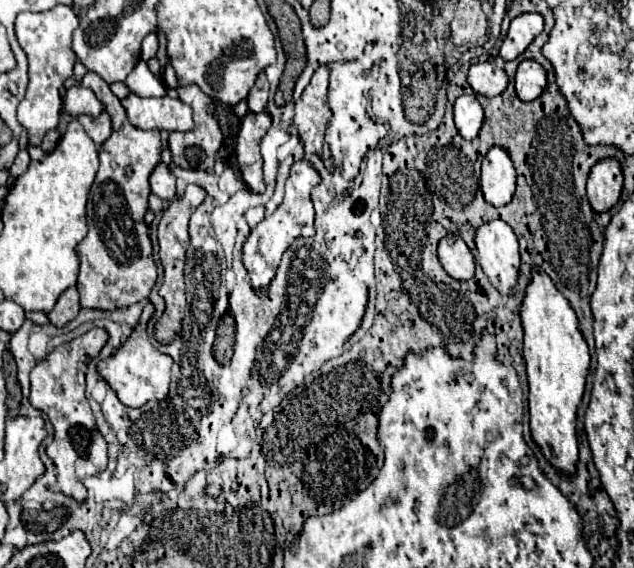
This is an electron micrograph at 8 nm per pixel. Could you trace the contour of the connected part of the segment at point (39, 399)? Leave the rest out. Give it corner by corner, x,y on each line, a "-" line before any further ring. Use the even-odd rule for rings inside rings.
70,341
60,347
56,347
46,359
38,361
36,367
30,373
30,405
44,411
50,417
50,423
54,427
54,441
46,447
48,457
56,465
56,483
50,487
52,491
60,491
66,497
76,499
78,503
84,503
86,499
86,487
84,479
98,475
106,469
106,455
108,445
102,437
102,433
96,427
96,421
92,417
89,403
84,397
84,373
86,373
88,357
84,349
80,347
80,341

